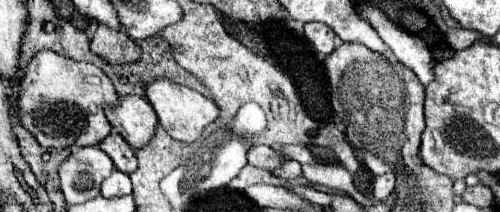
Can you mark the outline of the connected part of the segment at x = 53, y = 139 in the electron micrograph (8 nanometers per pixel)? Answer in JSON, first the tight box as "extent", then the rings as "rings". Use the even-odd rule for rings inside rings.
{"extent":[20,50,120,150],"rings":[[[42,50],[32,58],[26,76],[20,82],[20,122],[46,150],[76,146],[82,132],[86,132],[86,146],[98,146],[112,132],[104,106],[118,104],[120,96],[116,94],[114,84],[98,66],[76,62],[50,50]]]}

